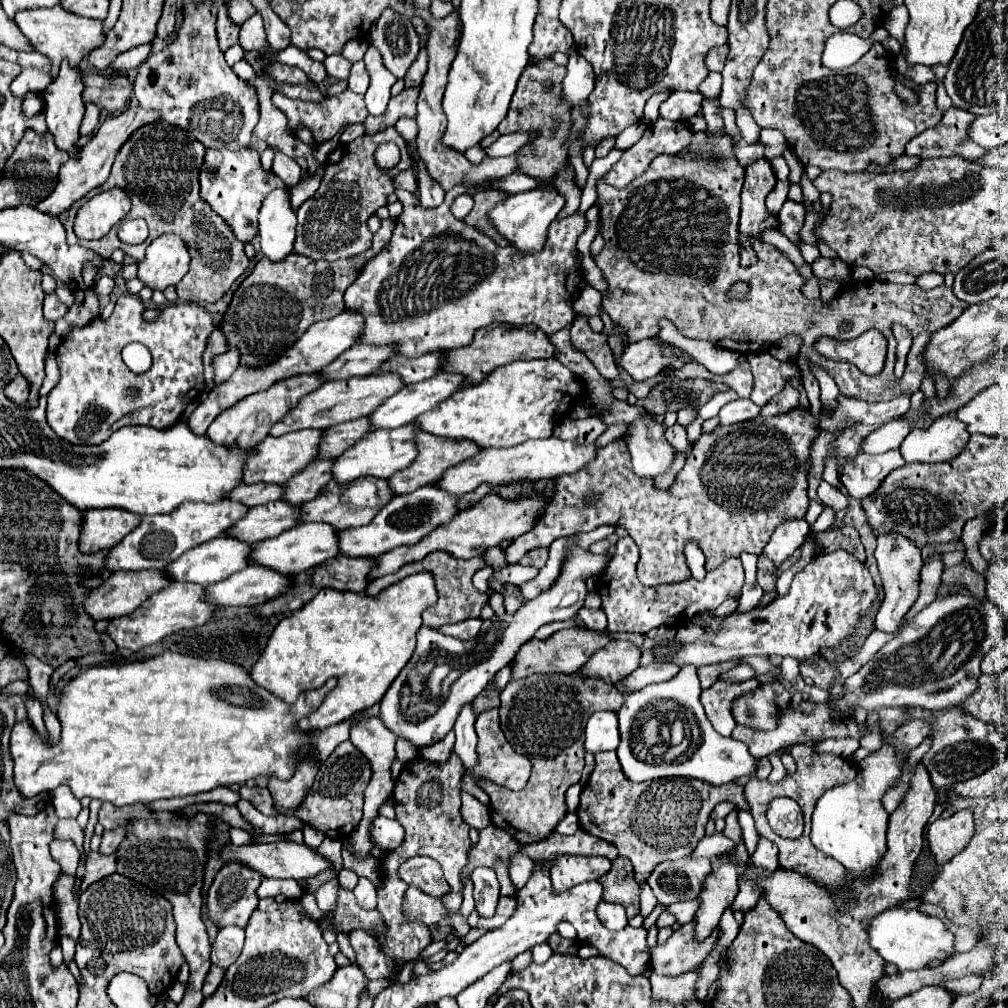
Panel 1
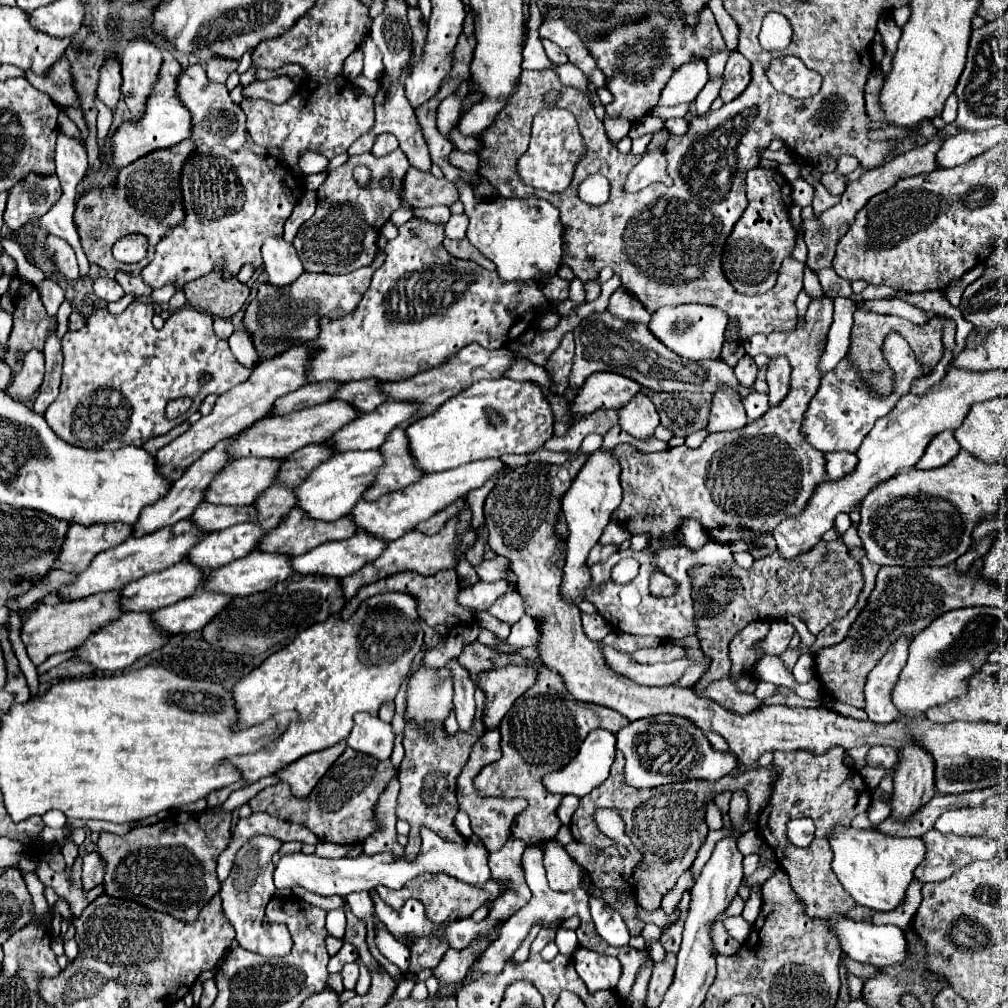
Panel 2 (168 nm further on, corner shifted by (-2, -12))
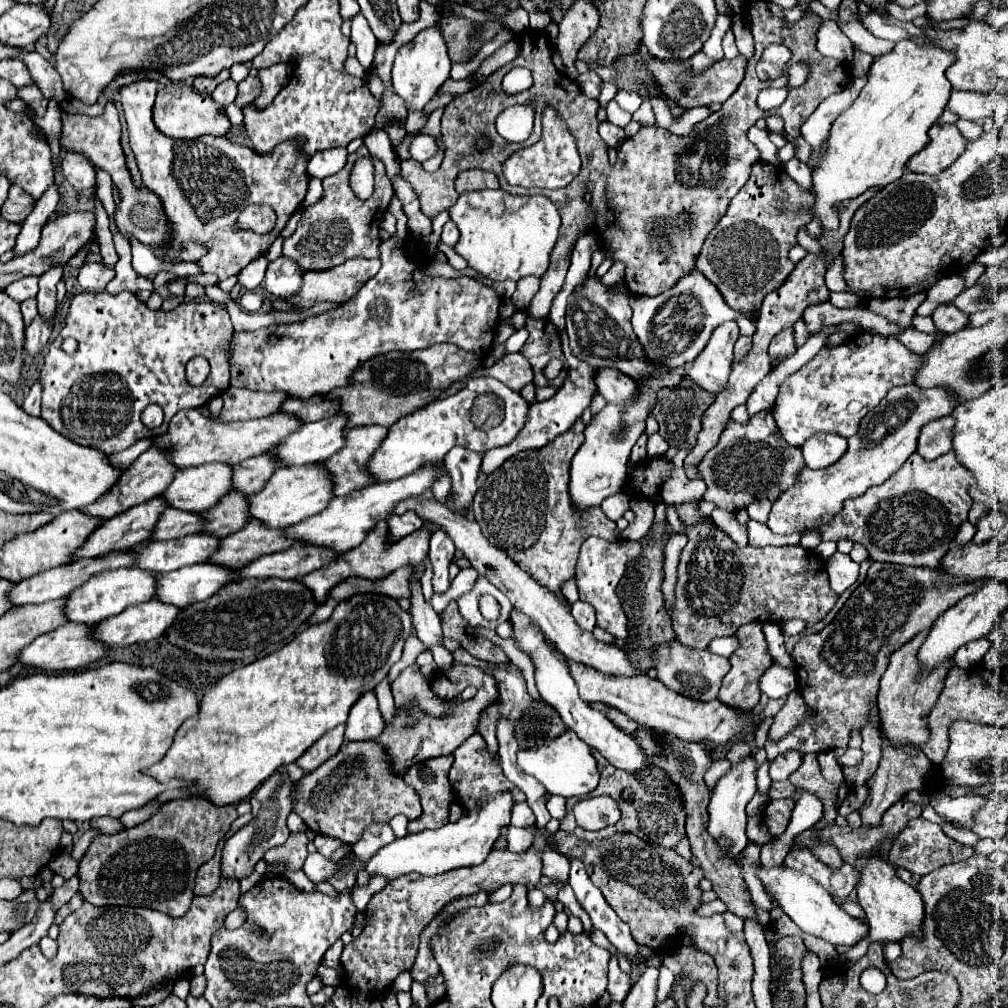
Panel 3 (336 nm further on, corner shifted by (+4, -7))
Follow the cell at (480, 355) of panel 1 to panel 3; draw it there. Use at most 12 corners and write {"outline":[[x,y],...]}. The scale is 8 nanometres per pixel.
{"outline":[[454,345],[362,363],[338,399],[346,429],[392,427],[482,363]]}

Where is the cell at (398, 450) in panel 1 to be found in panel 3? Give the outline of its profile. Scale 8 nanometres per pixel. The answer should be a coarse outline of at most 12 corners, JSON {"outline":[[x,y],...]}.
{"outline":[[322,463],[278,467],[248,497],[268,529],[326,507],[332,475]]}

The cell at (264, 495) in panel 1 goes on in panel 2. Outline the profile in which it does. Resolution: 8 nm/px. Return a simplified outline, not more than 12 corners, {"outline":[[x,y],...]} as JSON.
{"outline":[[202,502],[192,520],[208,532],[256,520],[248,506]]}

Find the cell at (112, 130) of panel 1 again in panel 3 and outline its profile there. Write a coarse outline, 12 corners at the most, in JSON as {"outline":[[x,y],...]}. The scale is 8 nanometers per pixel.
{"outline":[[168,83],[154,123],[172,139],[226,135],[226,111],[206,93]]}

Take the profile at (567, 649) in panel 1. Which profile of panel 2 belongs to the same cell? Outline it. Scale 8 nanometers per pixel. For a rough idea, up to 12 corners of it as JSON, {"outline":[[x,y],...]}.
{"outline":[[508,664],[484,676],[486,728],[500,724],[538,680],[532,664]]}

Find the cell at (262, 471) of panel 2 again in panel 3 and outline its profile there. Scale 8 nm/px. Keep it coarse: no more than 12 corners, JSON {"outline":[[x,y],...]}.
{"outline":[[230,465],[176,471],[160,497],[200,513],[230,493]]}

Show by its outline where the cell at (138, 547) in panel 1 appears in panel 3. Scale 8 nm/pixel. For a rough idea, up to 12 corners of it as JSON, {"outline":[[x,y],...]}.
{"outline":[[134,551],[82,559],[18,581],[12,605],[62,599],[104,569],[130,567]]}

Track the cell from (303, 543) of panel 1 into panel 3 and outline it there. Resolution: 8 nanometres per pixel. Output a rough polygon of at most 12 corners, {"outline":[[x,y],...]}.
{"outline":[[182,567],[156,577],[154,599],[182,609],[230,583],[224,567]]}

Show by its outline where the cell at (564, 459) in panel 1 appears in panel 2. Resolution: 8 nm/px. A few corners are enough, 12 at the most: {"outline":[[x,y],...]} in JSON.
{"outline":[[500,458],[428,474],[350,514],[396,540],[510,470]]}

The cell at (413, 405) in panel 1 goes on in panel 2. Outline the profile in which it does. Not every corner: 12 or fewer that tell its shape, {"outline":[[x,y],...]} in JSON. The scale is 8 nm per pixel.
{"outline":[[388,400],[336,432],[336,452],[380,448],[420,404]]}

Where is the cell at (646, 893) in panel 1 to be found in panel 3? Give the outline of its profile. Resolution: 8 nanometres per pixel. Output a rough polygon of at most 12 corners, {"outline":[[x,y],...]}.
{"outline":[[660,967],[658,999],[668,995],[674,973],[668,967]]}

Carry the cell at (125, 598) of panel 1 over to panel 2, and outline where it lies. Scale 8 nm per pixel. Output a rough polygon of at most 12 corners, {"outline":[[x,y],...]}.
{"outline":[[122,592],[38,606],[22,626],[34,664],[122,616]]}

